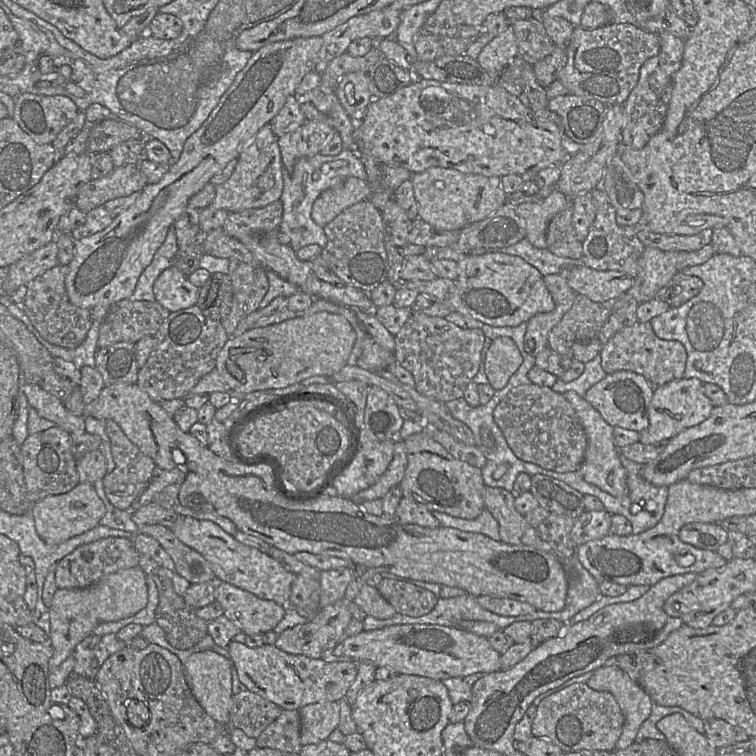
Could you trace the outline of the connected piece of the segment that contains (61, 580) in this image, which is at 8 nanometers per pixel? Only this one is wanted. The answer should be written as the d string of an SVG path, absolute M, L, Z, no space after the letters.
M108 537L81 545L55 565L56 587L58 589L89 587L108 574L139 567L139 557L133 541L125 537Z

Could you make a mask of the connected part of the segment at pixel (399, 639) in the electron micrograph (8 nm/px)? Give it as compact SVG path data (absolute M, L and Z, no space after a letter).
M403 624L364 630L340 641L331 651L331 656L356 663L371 661L377 668L388 667L396 674L417 675L439 681L501 670L501 654L492 648L488 638L458 627L435 624Z

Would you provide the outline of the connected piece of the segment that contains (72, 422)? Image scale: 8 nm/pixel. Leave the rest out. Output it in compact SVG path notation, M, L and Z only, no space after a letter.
M25 383L21 389L30 407L35 409L41 418L52 421L56 427L62 428L69 434L82 434L85 432L85 416L71 414L62 401L38 385Z

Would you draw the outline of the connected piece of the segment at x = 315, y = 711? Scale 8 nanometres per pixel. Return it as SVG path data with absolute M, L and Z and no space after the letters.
M323 701L308 704L299 709L301 728L300 743L302 746L316 744L327 740L340 720L339 702Z

